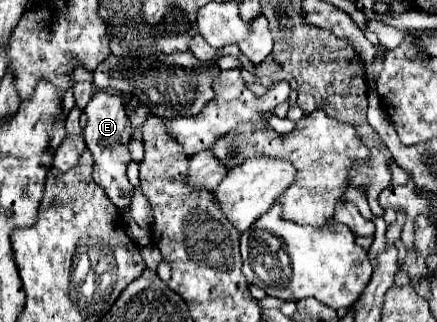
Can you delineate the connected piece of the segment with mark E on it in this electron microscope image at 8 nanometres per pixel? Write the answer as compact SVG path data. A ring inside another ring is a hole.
M97 91L87 107L83 109L87 115L87 127L85 127L85 143L87 149L93 155L93 179L105 189L105 195L117 205L119 211L125 211L131 203L133 185L127 179L127 163L131 161L129 153L129 139L131 139L131 121L125 113L123 97L119 93L111 91Z

